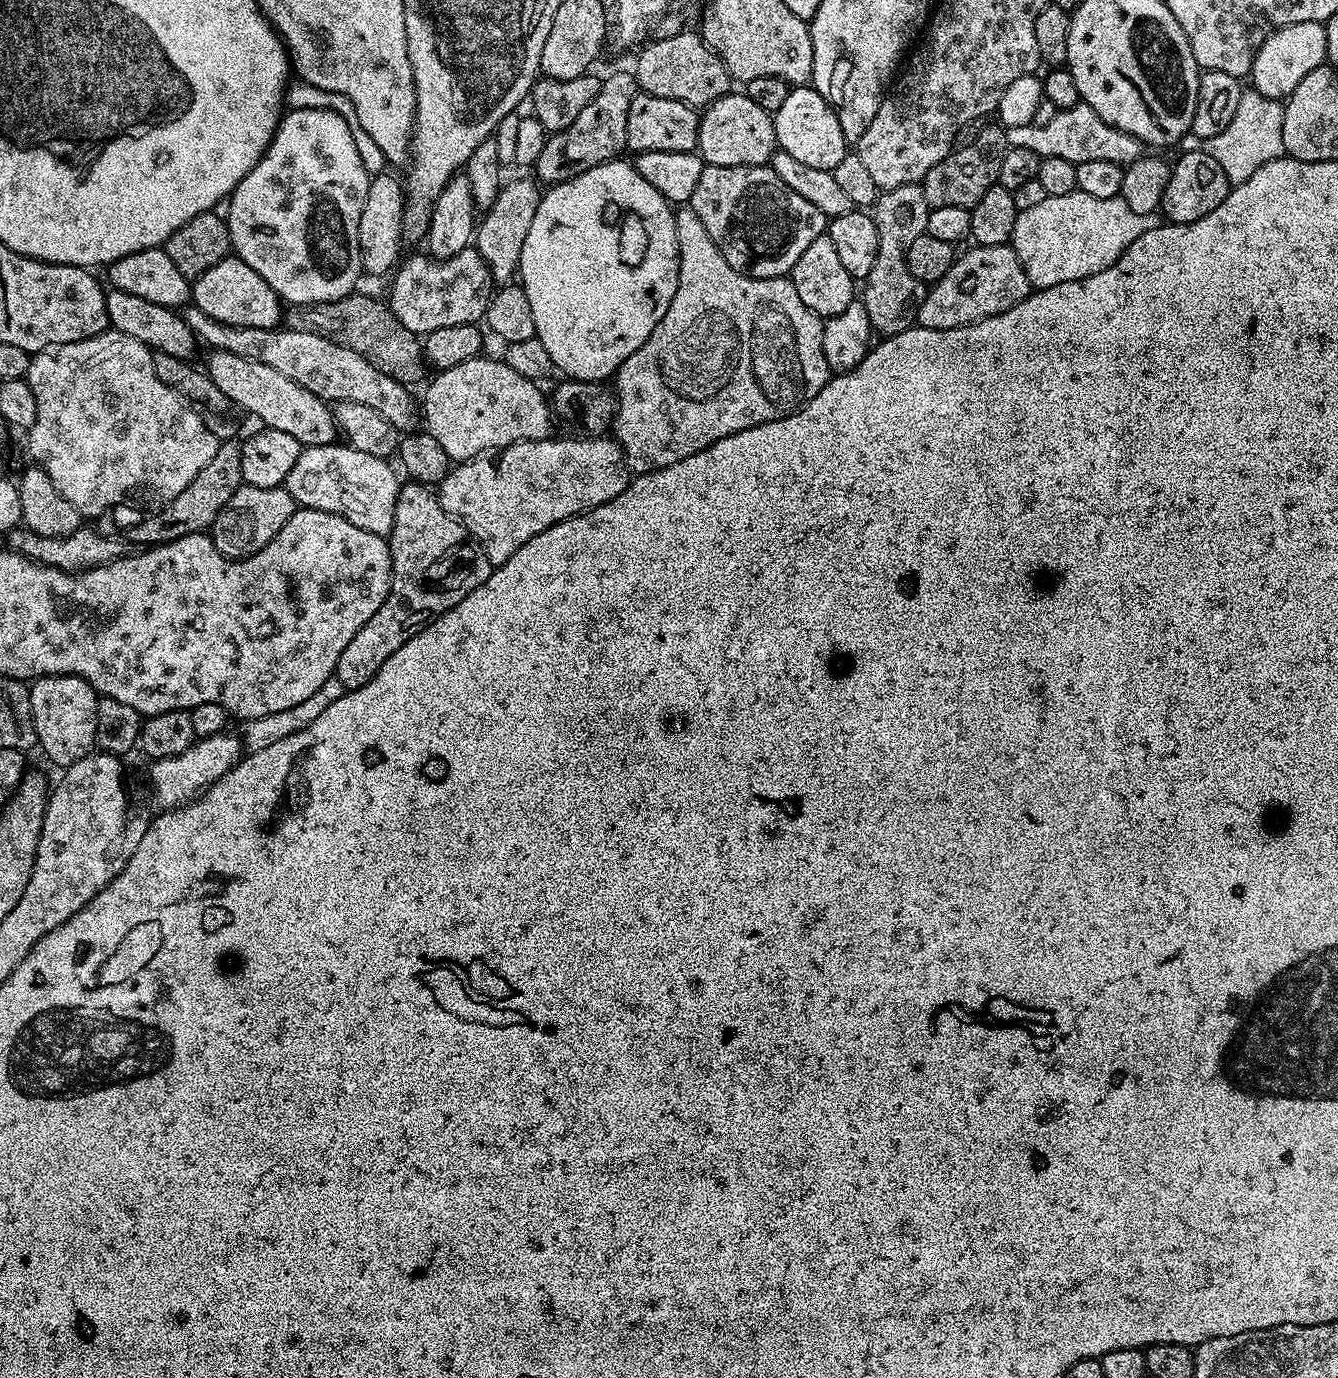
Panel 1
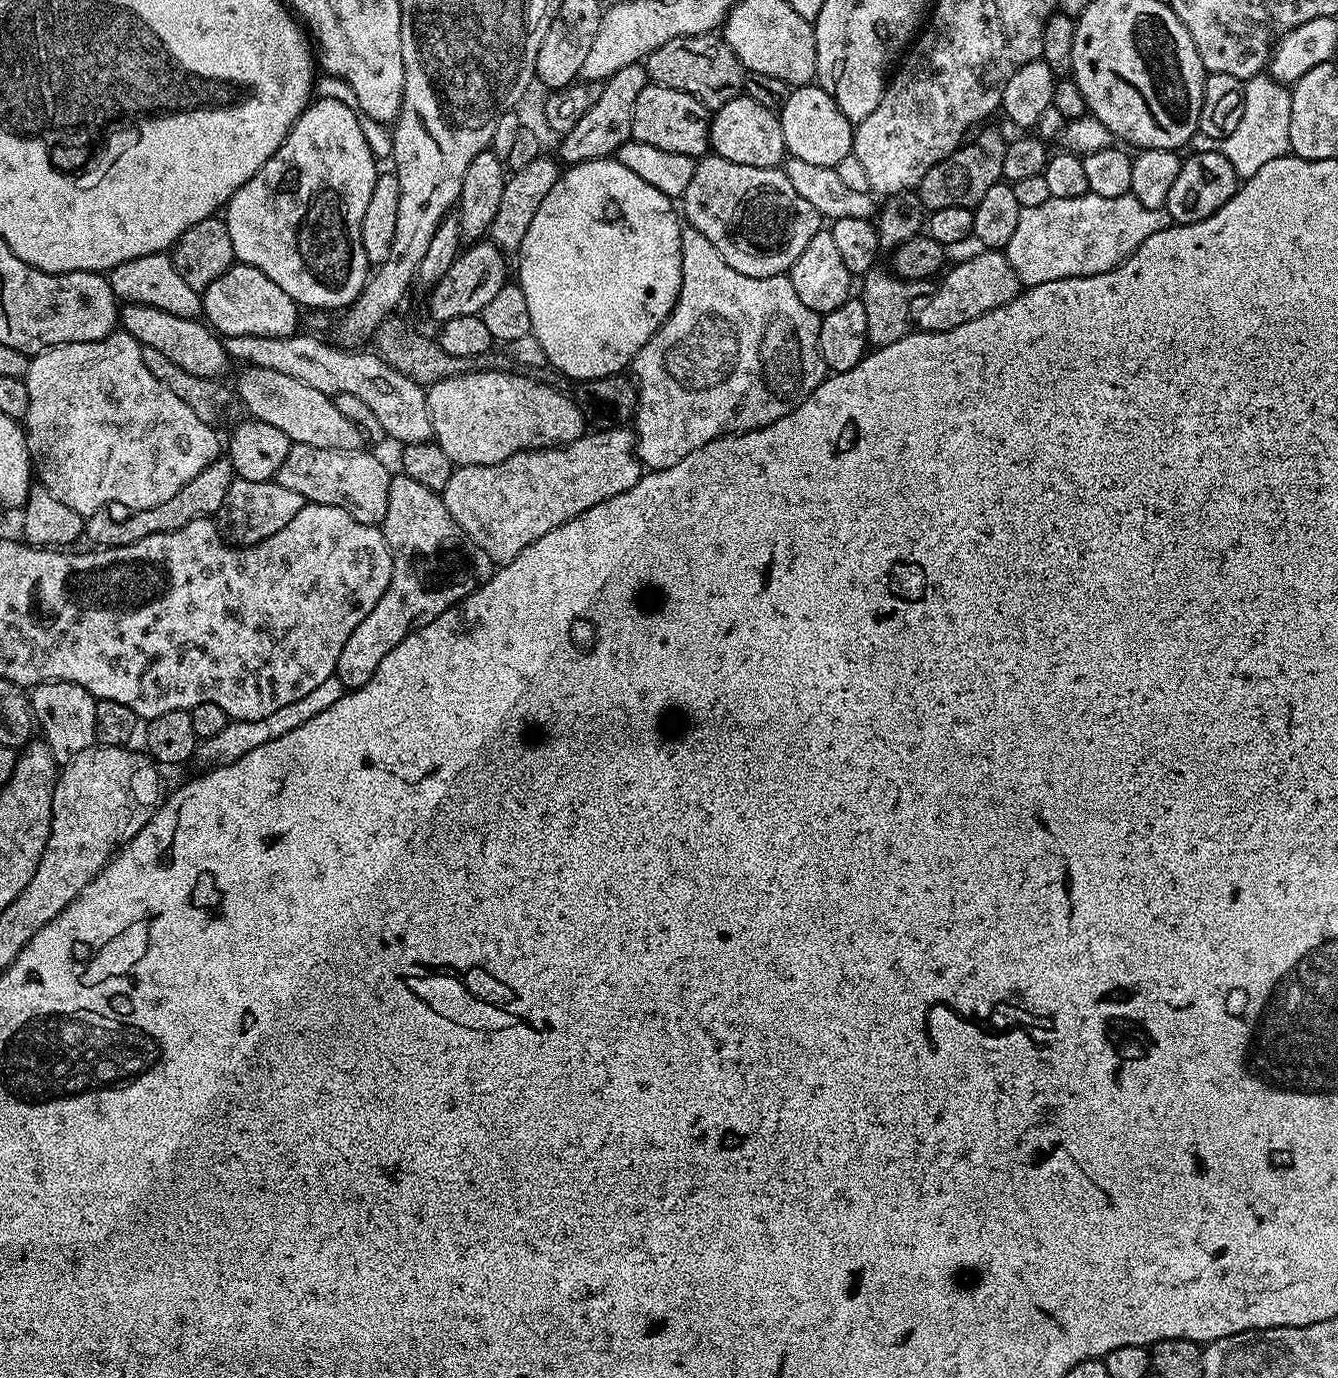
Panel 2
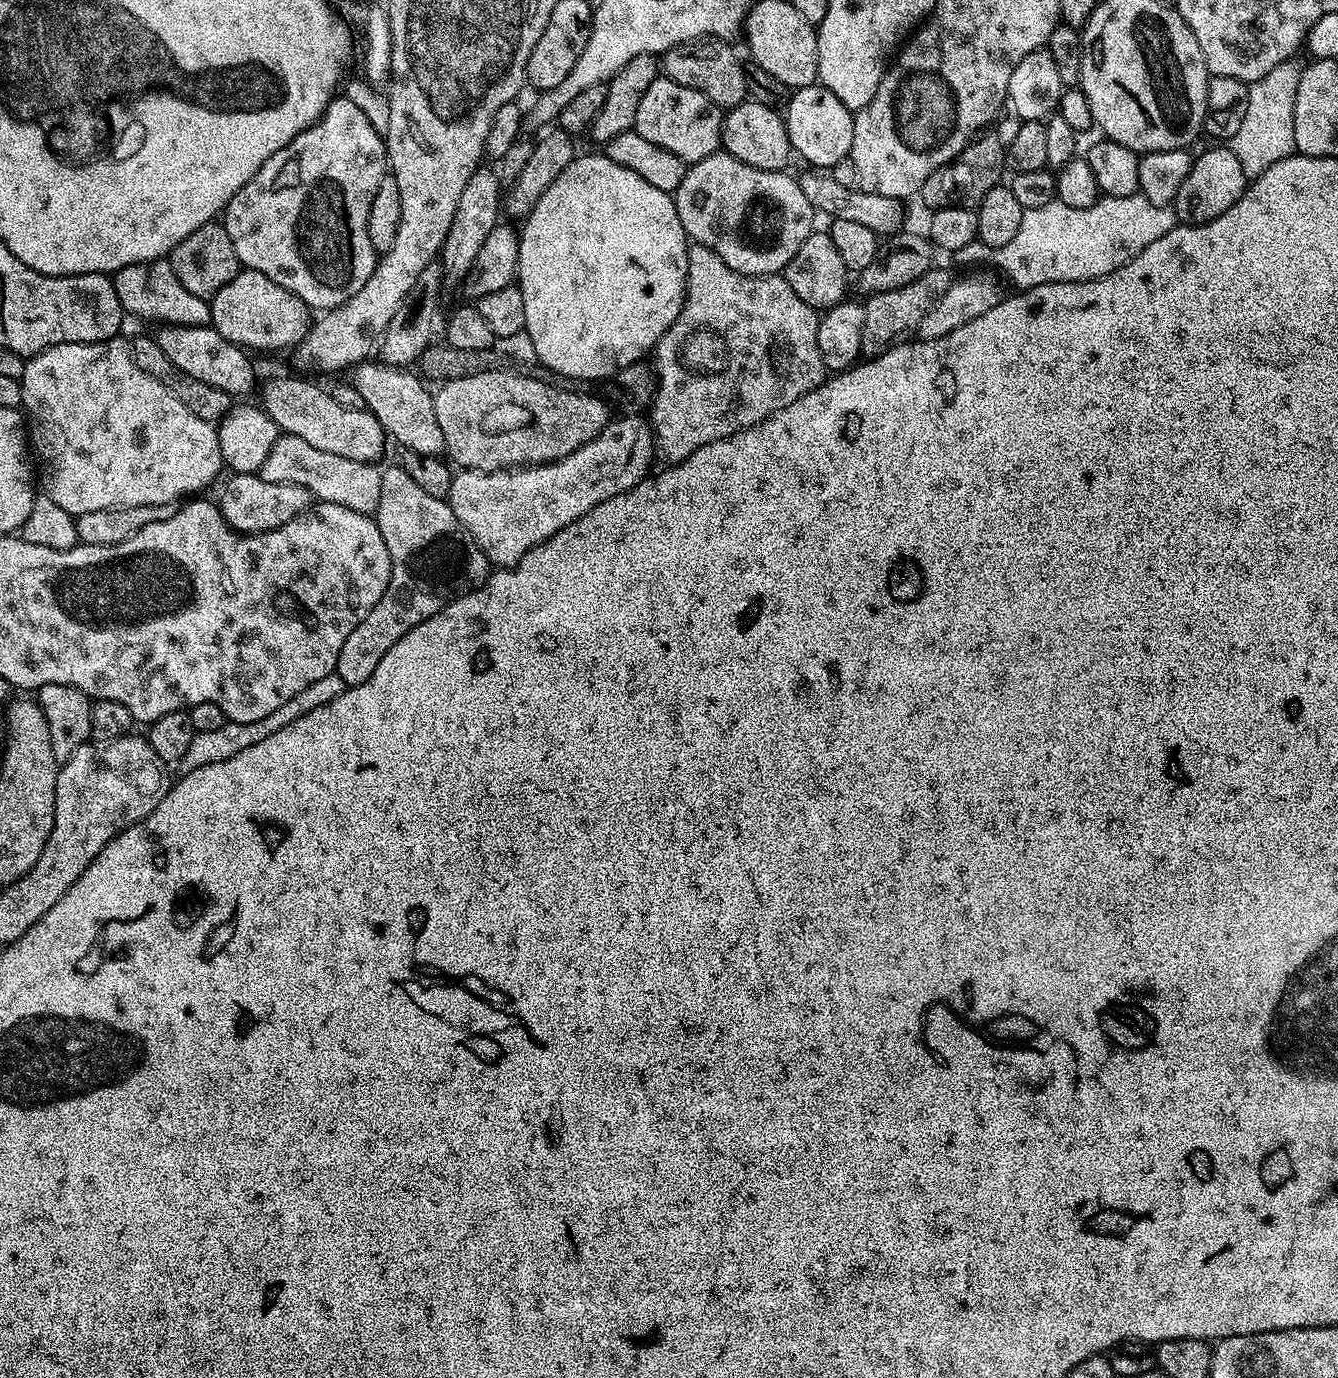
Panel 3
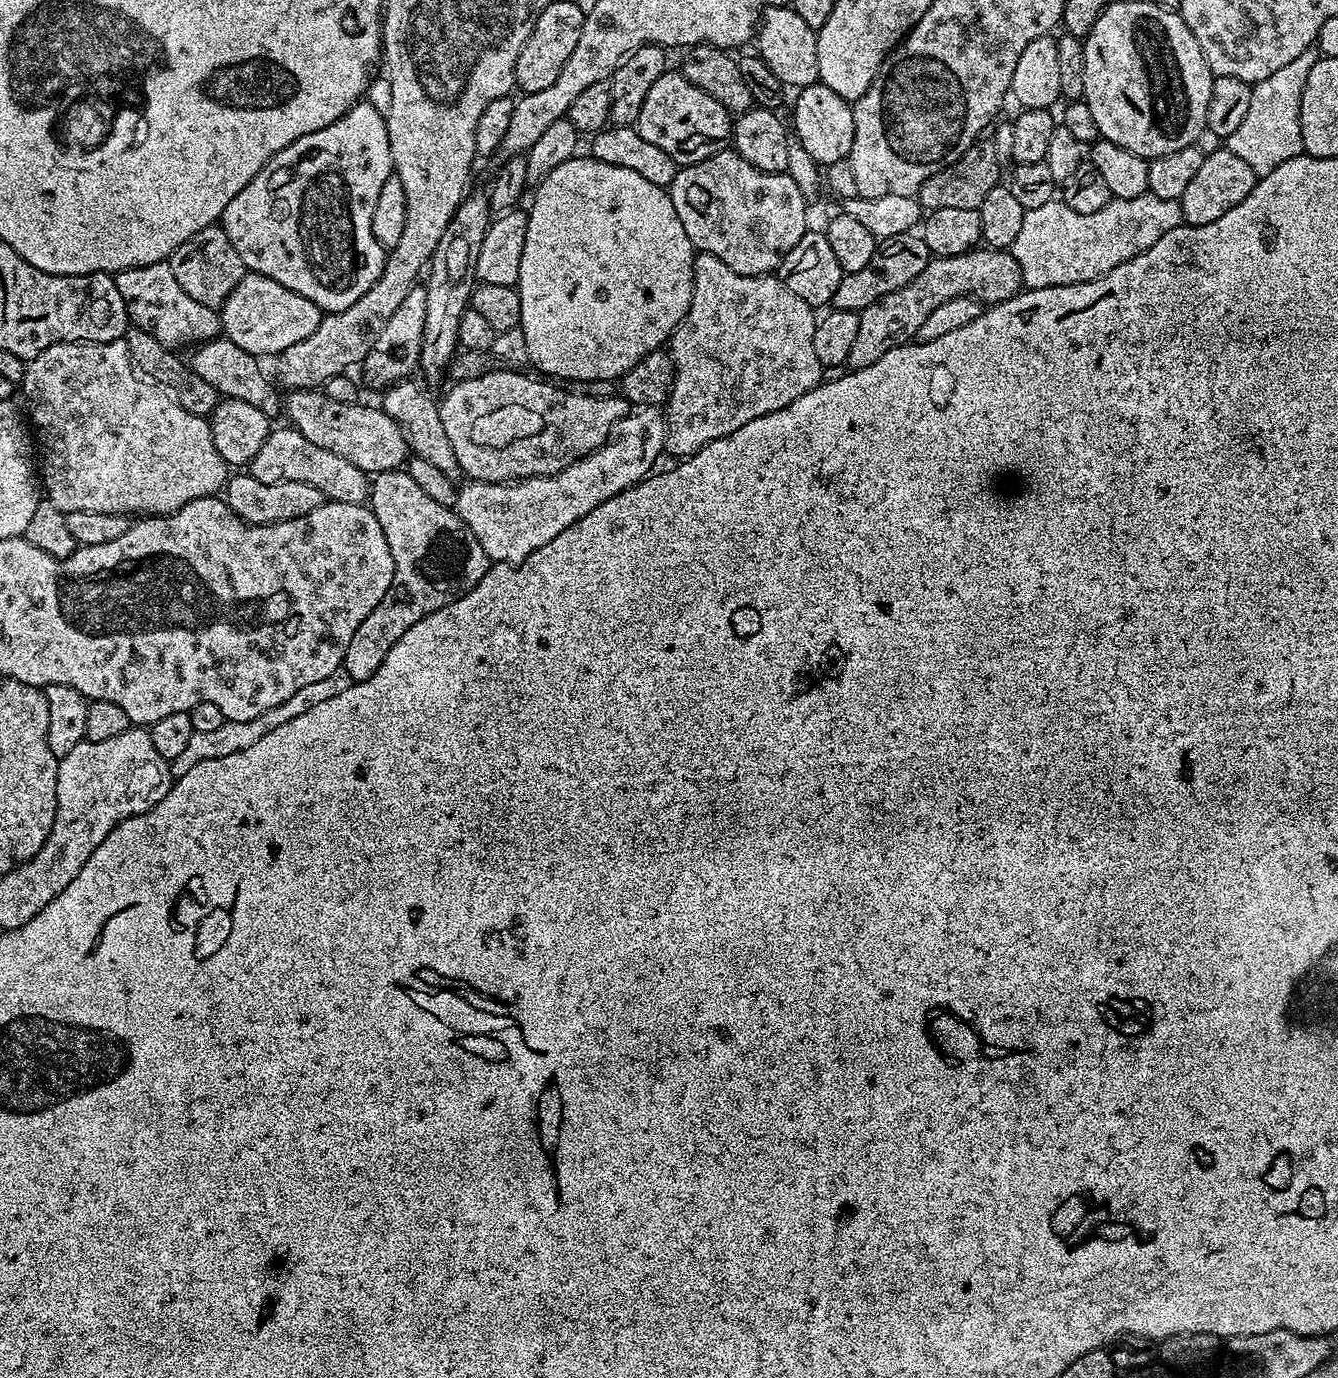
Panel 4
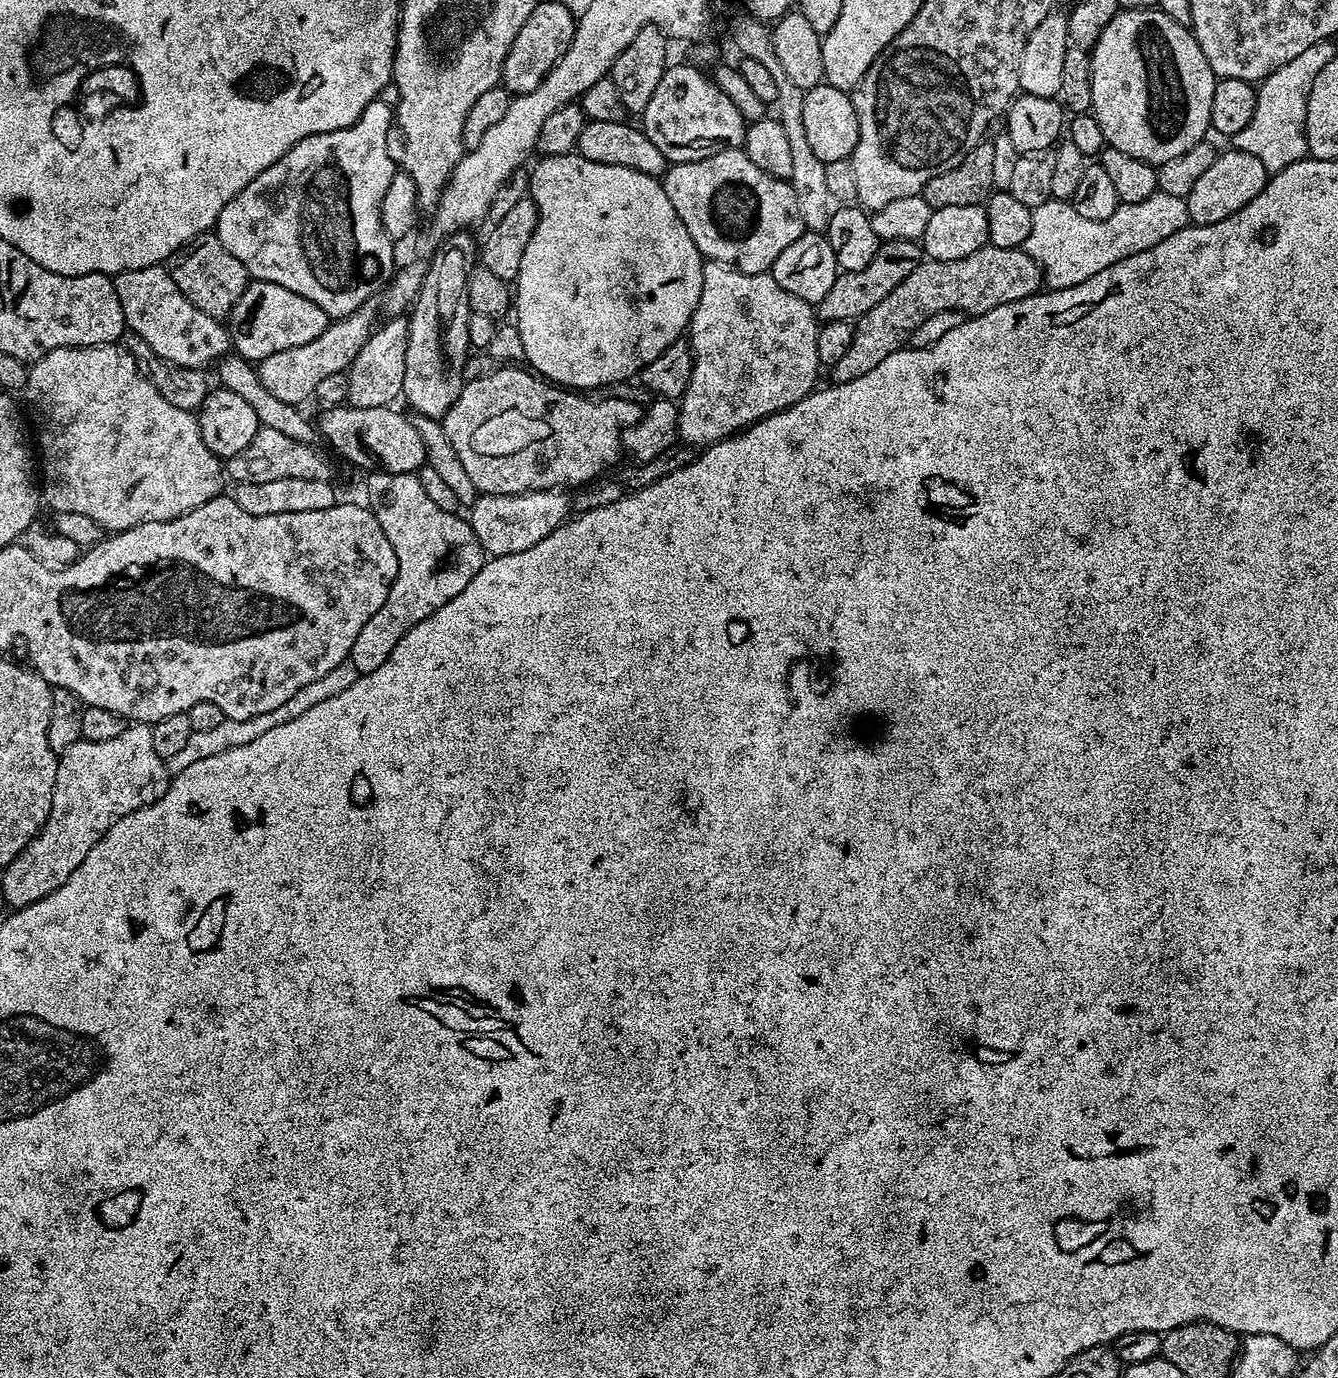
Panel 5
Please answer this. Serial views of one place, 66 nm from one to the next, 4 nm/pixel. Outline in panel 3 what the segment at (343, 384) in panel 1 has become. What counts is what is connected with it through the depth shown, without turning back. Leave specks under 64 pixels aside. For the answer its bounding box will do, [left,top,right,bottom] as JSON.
[350,362,446,457]

